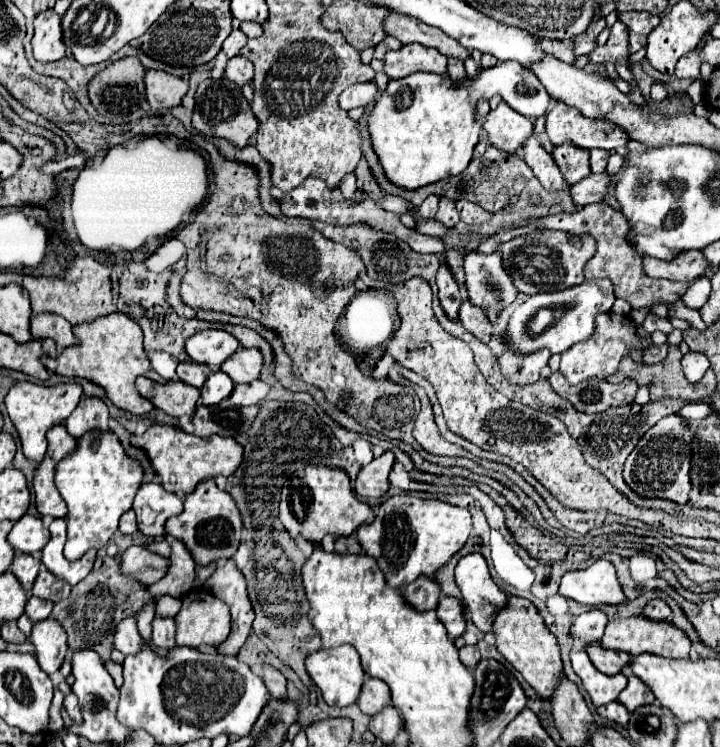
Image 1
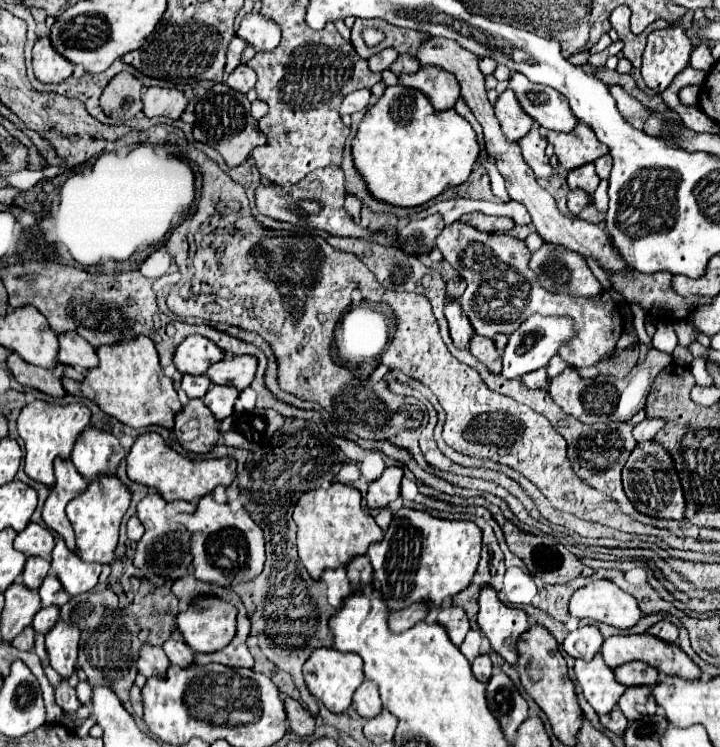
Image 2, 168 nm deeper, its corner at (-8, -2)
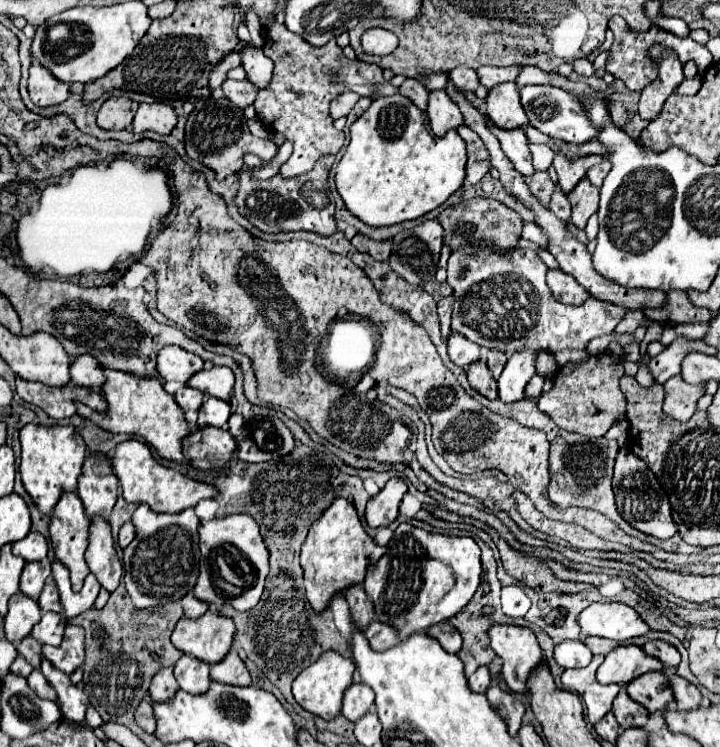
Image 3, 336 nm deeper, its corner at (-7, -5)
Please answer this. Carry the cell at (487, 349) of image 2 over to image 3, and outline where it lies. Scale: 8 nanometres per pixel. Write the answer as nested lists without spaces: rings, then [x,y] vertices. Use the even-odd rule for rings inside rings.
[[[483,360],[475,362],[475,366],[471,366],[467,370],[467,380],[469,380],[471,388],[477,390],[479,394],[483,394],[485,398],[491,398],[491,400],[497,398],[497,382],[493,380],[493,376],[487,370],[487,364]]]

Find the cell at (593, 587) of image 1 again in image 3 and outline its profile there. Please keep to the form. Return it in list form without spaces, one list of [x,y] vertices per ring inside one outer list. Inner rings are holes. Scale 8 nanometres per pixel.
[[[619,602],[591,604],[581,612],[579,626],[583,636],[599,636],[617,642],[645,636],[649,632],[649,626],[643,622],[643,618],[631,610],[631,606]]]

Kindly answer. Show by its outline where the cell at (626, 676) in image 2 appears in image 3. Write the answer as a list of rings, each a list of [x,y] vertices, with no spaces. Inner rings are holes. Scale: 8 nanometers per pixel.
[[[647,672],[629,682],[625,688],[635,702],[647,708],[649,714],[665,712],[669,704],[675,702],[669,678],[663,672]]]

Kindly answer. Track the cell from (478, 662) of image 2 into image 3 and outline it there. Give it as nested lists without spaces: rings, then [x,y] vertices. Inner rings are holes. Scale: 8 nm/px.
[[[481,666],[481,668],[477,668],[471,676],[469,676],[469,688],[473,690],[473,692],[487,692],[487,688],[489,688],[489,670],[487,670],[487,666]]]

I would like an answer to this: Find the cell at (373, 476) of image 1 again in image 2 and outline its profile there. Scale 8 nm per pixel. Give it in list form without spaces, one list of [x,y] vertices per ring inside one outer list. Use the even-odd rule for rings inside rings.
[[[386,467],[382,477],[372,481],[368,487],[366,503],[368,507],[386,507],[390,501],[394,501],[400,495],[400,479],[402,479],[402,467]]]

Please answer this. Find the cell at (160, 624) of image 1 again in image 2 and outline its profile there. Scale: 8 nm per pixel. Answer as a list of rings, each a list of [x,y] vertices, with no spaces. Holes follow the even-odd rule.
[[[168,639],[168,641],[162,645],[162,649],[164,649],[164,653],[168,655],[168,659],[170,659],[172,665],[188,667],[188,665],[194,661],[194,651],[192,651],[184,641]]]

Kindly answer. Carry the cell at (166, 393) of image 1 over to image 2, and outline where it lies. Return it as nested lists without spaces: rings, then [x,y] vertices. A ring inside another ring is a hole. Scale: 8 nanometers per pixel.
[[[190,399],[176,413],[174,433],[180,445],[192,453],[208,453],[220,439],[218,421],[212,417],[202,399]]]

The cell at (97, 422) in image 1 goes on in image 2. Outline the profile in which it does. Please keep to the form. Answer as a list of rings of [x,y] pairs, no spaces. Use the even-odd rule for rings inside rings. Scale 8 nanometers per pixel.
[[[88,425],[84,435],[76,439],[72,461],[84,479],[94,481],[100,475],[116,473],[120,459],[124,457],[124,449],[110,431],[100,431],[98,427]]]

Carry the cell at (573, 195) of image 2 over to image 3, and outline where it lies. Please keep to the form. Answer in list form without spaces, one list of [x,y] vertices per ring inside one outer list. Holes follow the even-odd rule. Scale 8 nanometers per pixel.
[[[555,188],[555,192],[551,194],[551,200],[549,200],[549,206],[547,206],[557,218],[561,218],[561,220],[569,220],[571,218],[571,204],[569,204],[569,200],[567,200],[567,196],[563,194],[563,190],[559,190],[559,188]]]

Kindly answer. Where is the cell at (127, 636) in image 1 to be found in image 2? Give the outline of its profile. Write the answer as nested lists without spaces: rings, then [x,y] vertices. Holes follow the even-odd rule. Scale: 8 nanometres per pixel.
[[[144,645],[144,647],[140,647],[140,659],[136,665],[144,677],[152,677],[152,675],[164,675],[170,661],[168,661],[166,653],[162,651],[162,647]]]

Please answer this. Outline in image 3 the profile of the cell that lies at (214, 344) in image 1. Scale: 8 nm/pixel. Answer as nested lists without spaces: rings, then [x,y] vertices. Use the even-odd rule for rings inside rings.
[[[167,346],[157,356],[157,372],[163,380],[177,380],[185,384],[201,368],[203,360],[179,346]]]

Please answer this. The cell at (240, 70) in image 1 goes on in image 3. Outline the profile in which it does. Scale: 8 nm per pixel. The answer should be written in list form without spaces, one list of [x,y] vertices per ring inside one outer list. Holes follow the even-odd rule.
[[[225,80],[221,88],[223,88],[225,98],[229,102],[233,102],[241,110],[251,106],[255,102],[255,98],[257,98],[257,90],[247,80]]]

